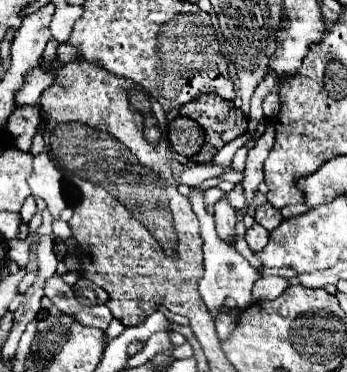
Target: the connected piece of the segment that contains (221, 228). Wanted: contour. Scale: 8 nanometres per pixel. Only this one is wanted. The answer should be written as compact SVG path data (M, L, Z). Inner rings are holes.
M221 199L215 205L215 223L217 223L217 233L223 241L235 243L235 223L237 223L237 213L229 205L227 199Z

